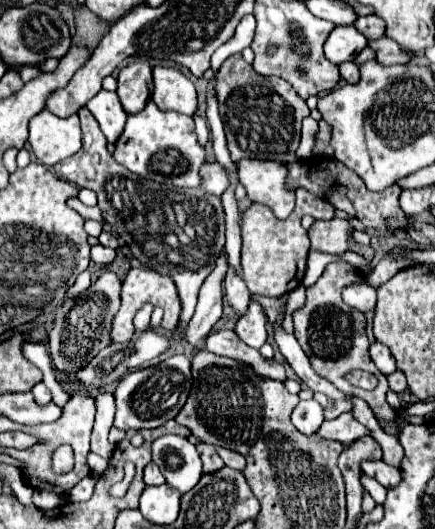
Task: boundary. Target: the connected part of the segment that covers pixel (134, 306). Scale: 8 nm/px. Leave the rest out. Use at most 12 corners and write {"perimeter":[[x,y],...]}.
{"perimeter":[[130,268],[110,340],[132,340],[132,318],[144,306],[164,310],[174,330],[180,300],[174,282],[154,270]]}

